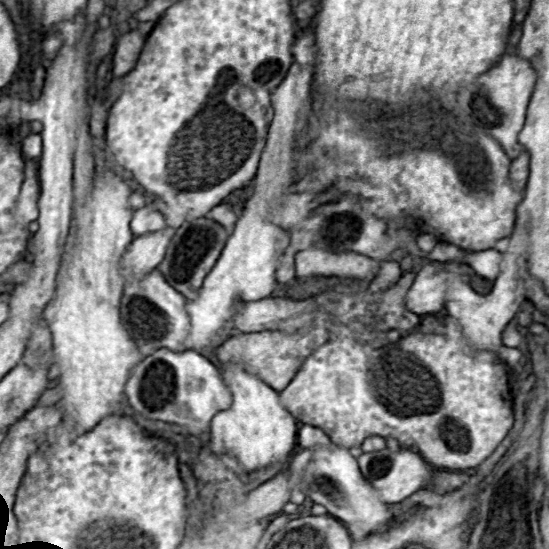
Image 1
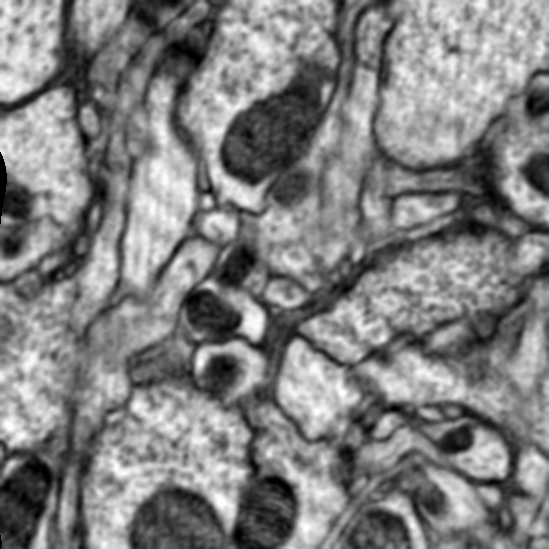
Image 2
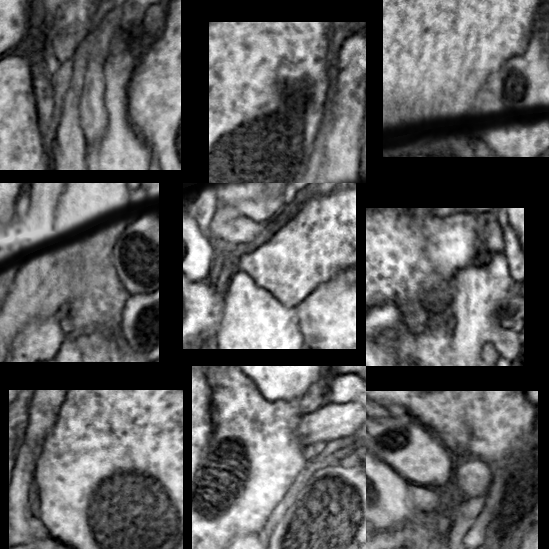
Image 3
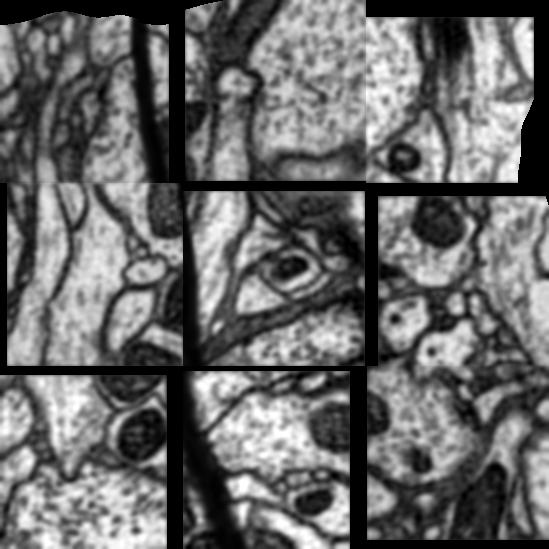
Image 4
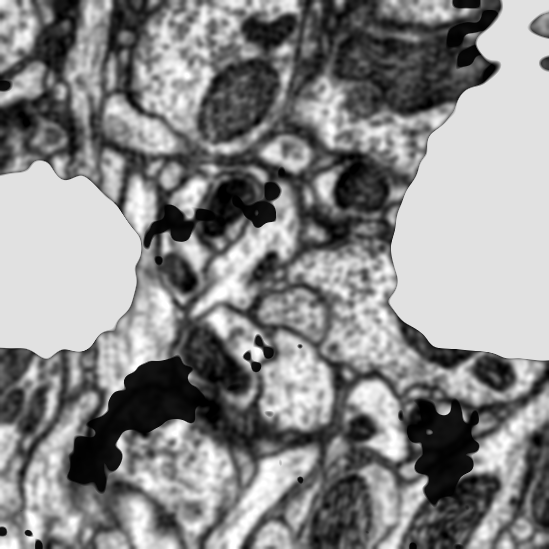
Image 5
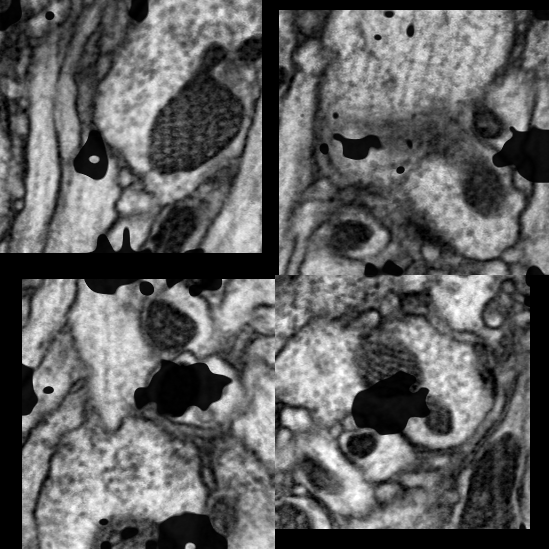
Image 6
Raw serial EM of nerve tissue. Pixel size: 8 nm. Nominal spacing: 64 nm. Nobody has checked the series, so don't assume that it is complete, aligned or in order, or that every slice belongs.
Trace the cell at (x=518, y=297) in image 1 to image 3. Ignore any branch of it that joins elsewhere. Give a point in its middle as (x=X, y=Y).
(x=473, y=314)

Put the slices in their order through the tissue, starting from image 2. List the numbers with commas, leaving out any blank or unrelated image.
2, 3, 4, 6, 1, 5

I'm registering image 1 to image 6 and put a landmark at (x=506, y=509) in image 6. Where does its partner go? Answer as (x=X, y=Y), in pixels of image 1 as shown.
(x=525, y=529)

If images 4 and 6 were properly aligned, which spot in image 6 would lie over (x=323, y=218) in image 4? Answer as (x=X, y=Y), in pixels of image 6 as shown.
(x=391, y=187)

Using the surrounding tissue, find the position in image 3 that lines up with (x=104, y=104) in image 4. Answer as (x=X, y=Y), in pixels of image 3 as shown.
(x=167, y=17)

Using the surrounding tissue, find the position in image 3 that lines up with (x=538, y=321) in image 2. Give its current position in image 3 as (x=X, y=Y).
(x=471, y=324)

